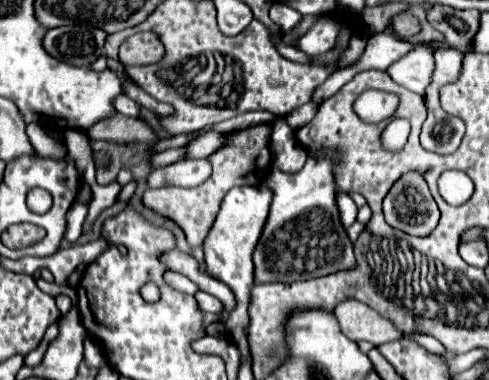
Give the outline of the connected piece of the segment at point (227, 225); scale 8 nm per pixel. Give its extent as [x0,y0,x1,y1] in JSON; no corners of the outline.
[202,186,270,358]

